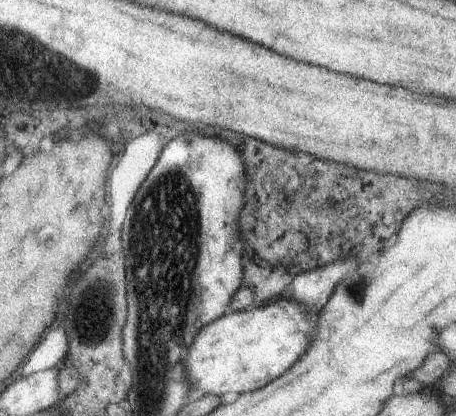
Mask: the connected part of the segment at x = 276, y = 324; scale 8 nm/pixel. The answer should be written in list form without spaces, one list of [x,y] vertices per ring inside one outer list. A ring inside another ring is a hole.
[[[282,296],[257,308],[230,311],[203,325],[184,356],[191,395],[221,396],[228,391],[241,394],[264,387],[306,351],[315,334],[317,315],[311,323],[306,306]]]

